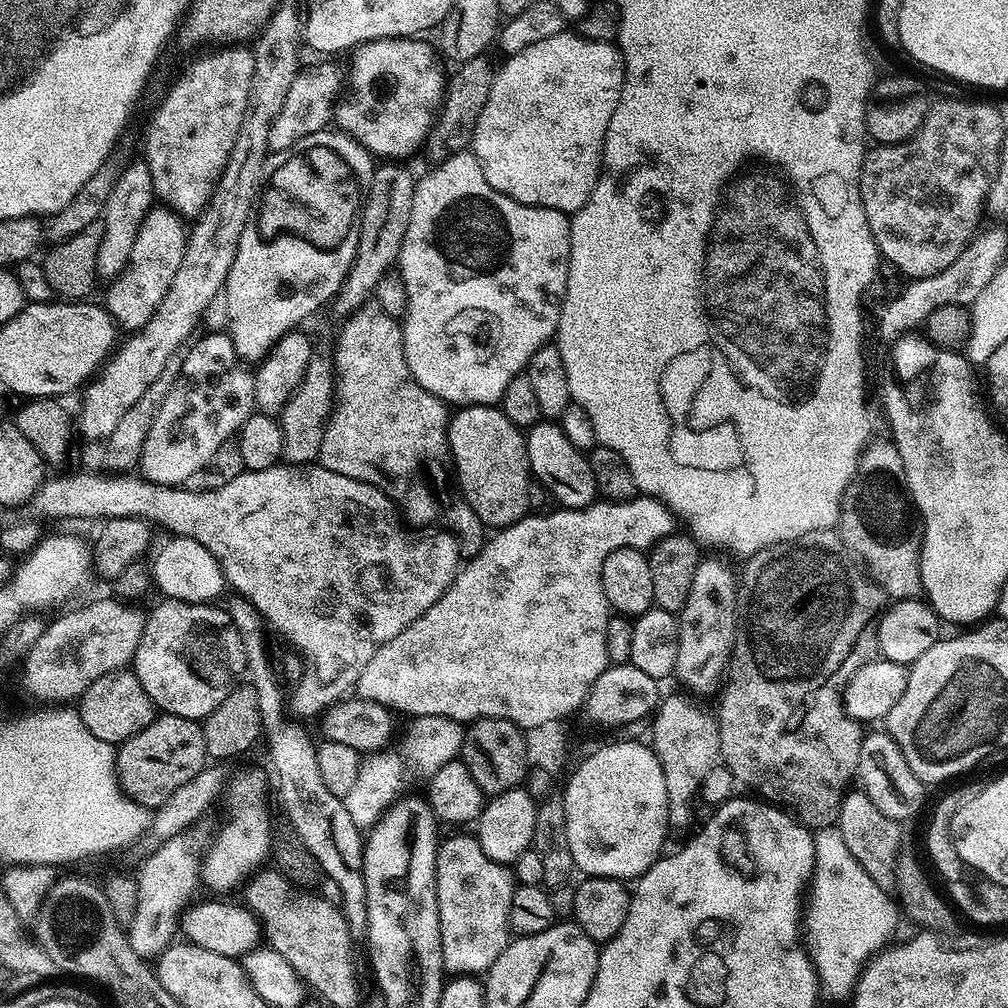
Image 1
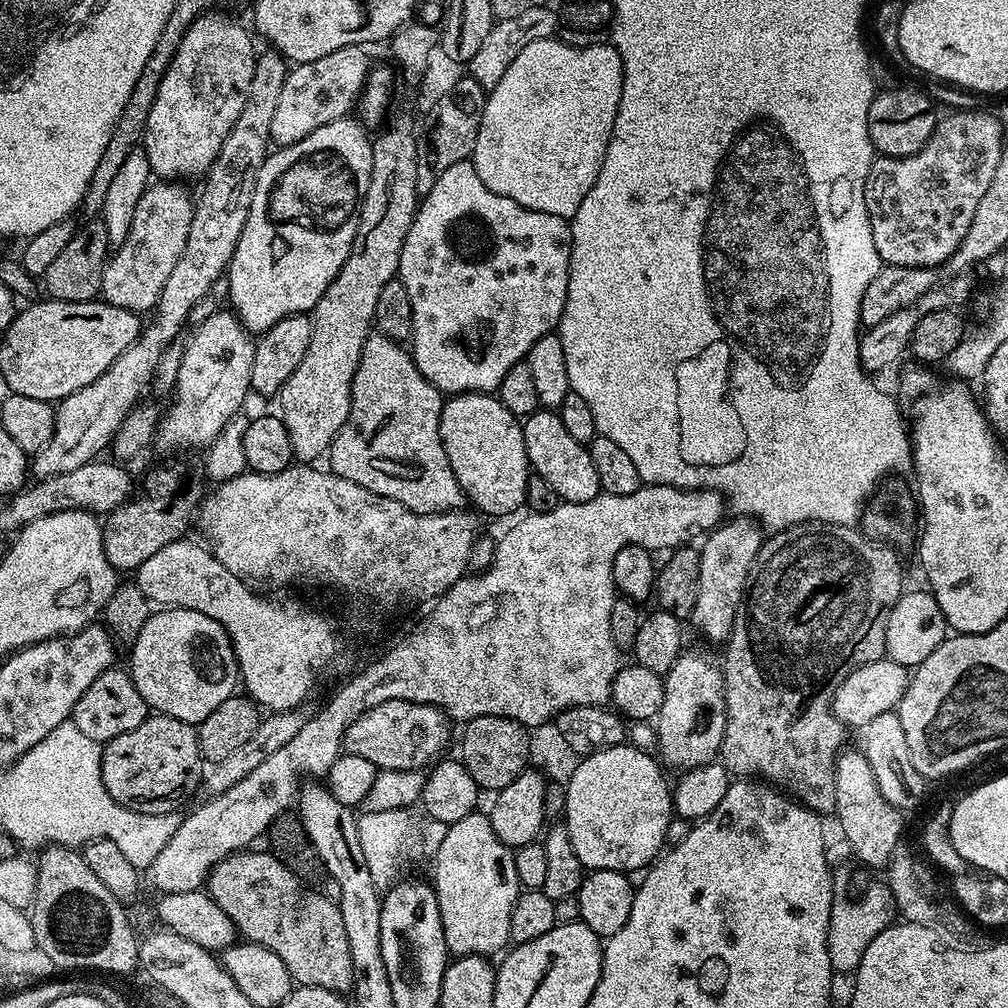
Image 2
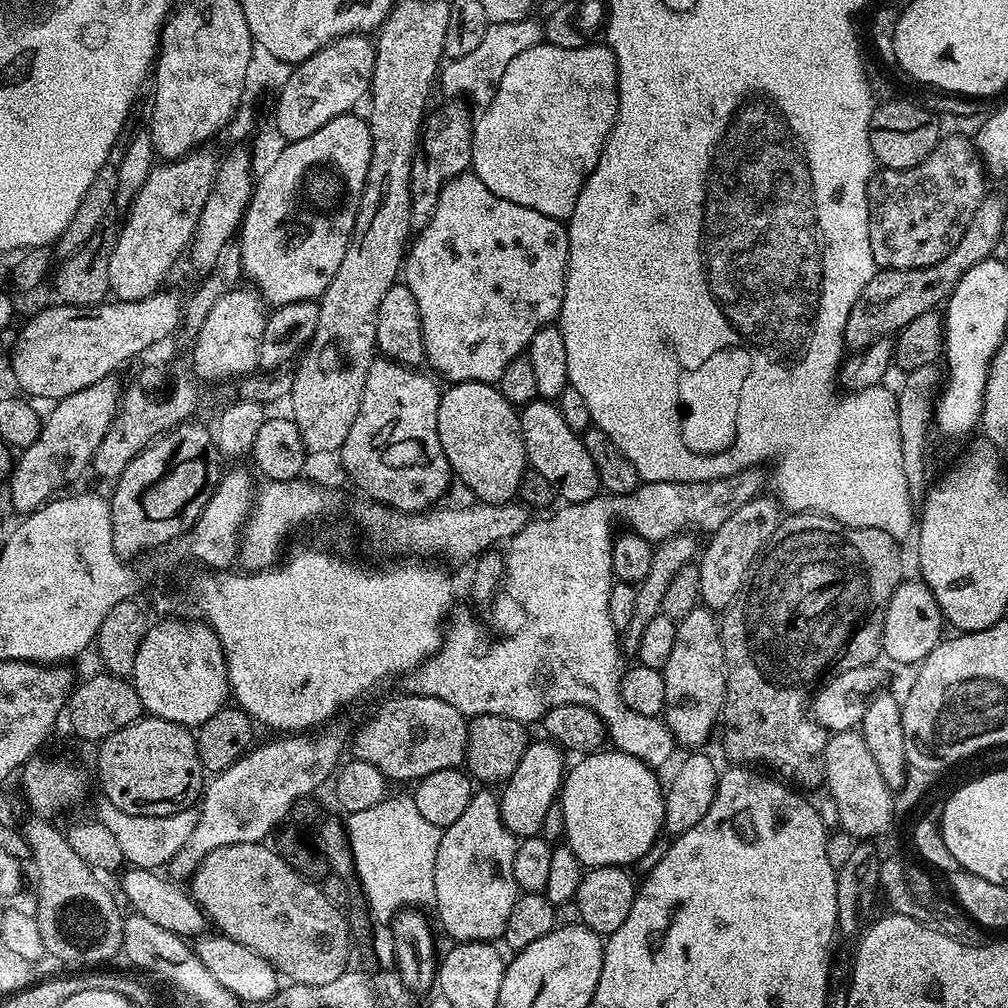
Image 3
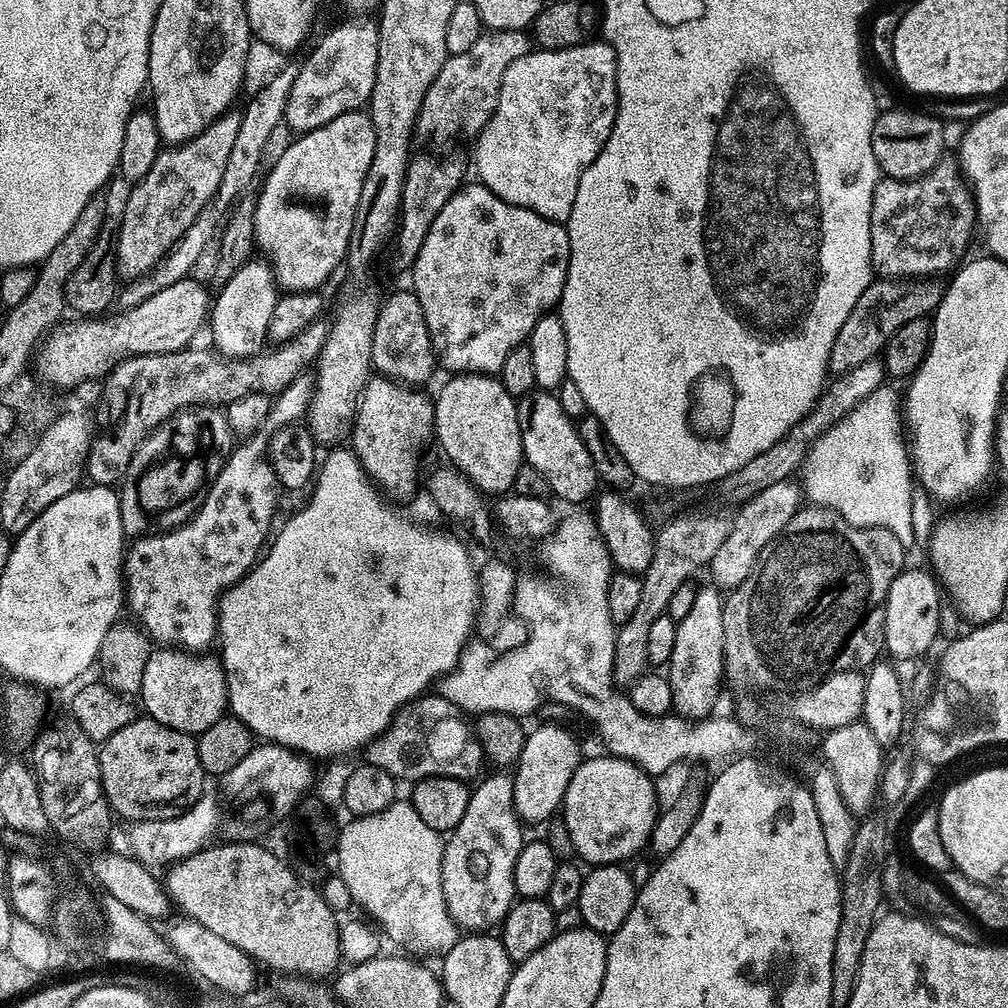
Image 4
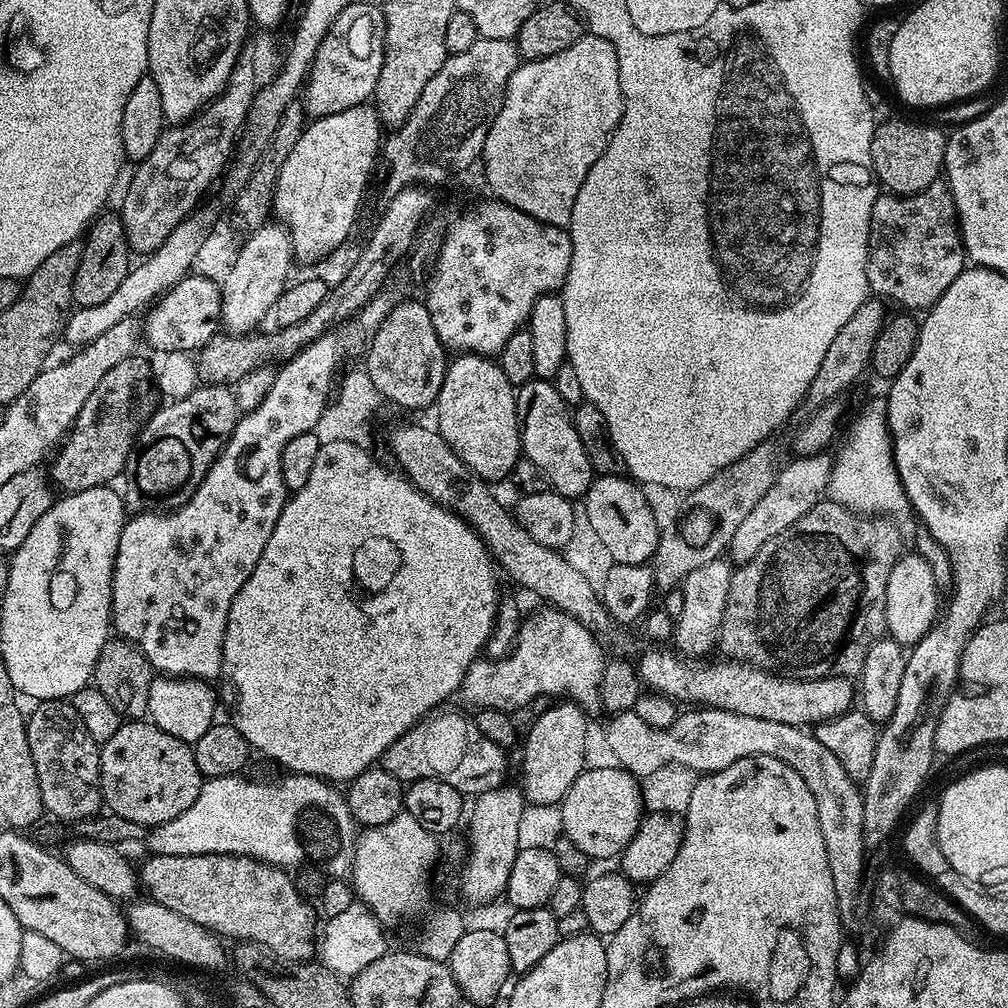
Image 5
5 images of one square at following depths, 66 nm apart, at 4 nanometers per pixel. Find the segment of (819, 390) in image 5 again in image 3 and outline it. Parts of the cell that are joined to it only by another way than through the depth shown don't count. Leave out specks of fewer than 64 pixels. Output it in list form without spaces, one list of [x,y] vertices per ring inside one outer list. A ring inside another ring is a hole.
[[[992,194],[985,195],[984,201],[974,210],[974,218],[970,218],[970,226],[962,234],[962,238],[950,250],[942,262],[925,268],[885,268],[878,270],[866,282],[862,294],[858,294],[858,302],[850,306],[850,318],[846,318],[844,346],[849,353],[863,352],[875,340],[883,340],[900,331],[918,314],[939,309],[947,301],[955,289],[955,284],[970,270],[972,266],[991,257],[996,252],[996,243],[1004,232],[1004,204]]]

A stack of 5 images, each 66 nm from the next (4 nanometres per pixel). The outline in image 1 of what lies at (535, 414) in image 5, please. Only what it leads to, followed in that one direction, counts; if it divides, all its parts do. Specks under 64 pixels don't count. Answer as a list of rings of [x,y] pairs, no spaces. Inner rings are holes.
[[[541,419],[539,424],[527,429],[528,467],[531,475],[553,496],[557,505],[565,508],[584,508],[597,499],[594,474],[590,470],[587,455],[566,438],[559,423]]]

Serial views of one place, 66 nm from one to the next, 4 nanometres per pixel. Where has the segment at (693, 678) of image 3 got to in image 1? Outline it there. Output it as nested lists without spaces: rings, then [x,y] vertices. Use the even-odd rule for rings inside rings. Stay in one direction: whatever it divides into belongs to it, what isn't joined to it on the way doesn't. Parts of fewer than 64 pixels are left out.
[[[665,695],[651,717],[651,724],[650,747],[656,753],[666,778],[668,823],[673,829],[684,828],[692,820],[692,808],[688,805],[692,795],[695,792],[697,795],[706,774],[710,774],[720,760],[720,721],[688,696]]]

